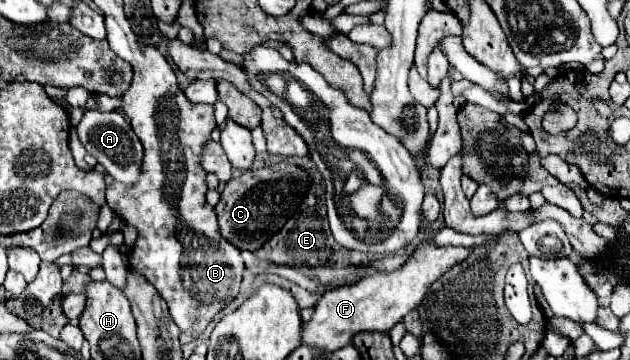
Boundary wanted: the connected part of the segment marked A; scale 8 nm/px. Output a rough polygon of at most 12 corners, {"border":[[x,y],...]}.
{"border":[[86,111],[76,133],[112,179],[134,185],[144,149],[120,111]]}

